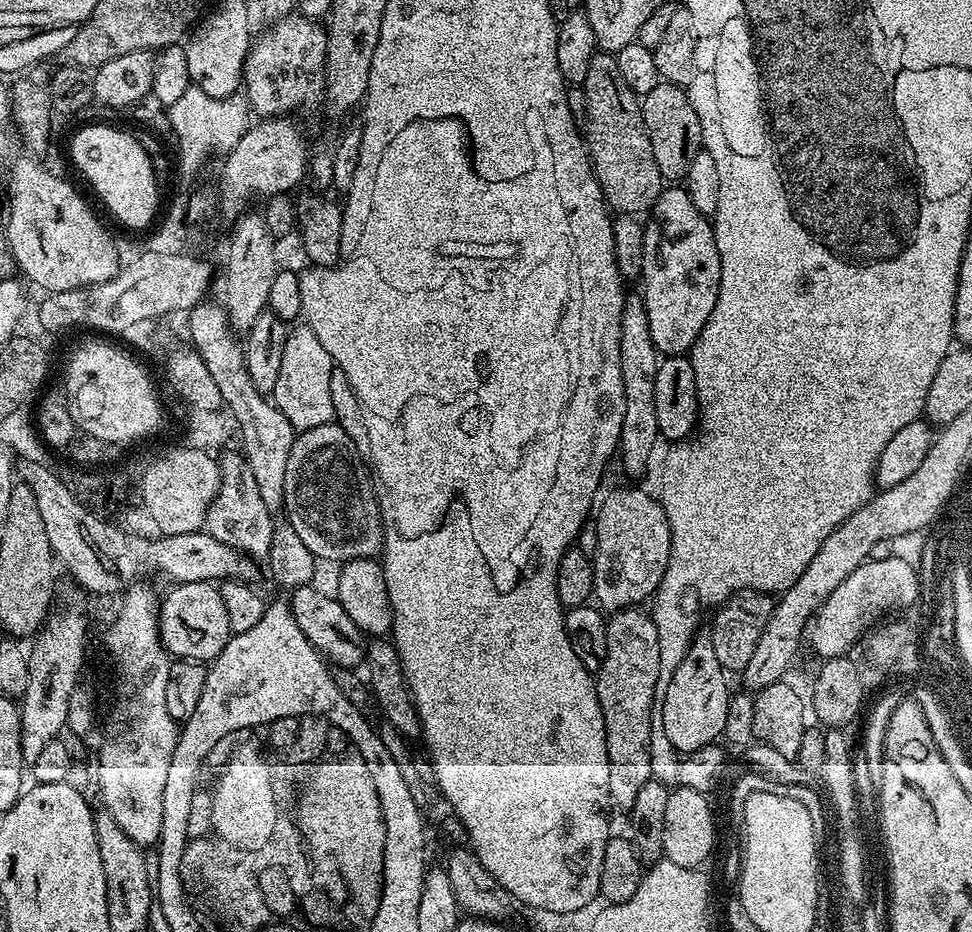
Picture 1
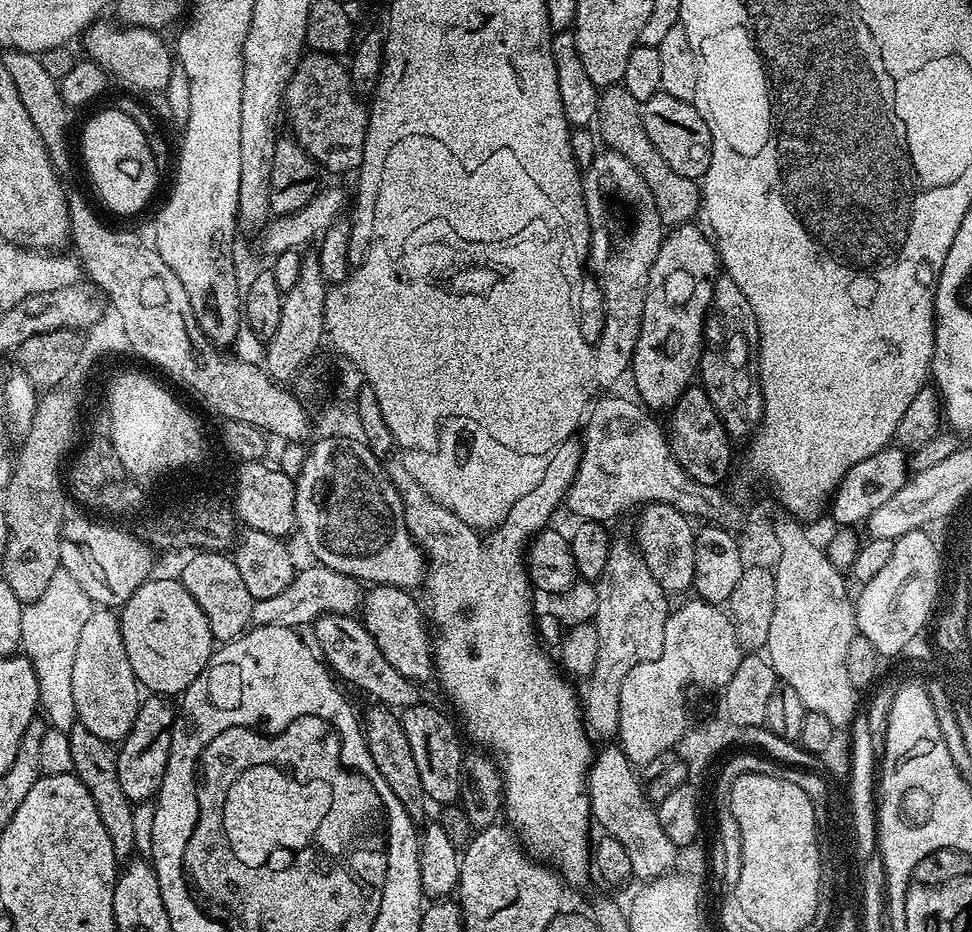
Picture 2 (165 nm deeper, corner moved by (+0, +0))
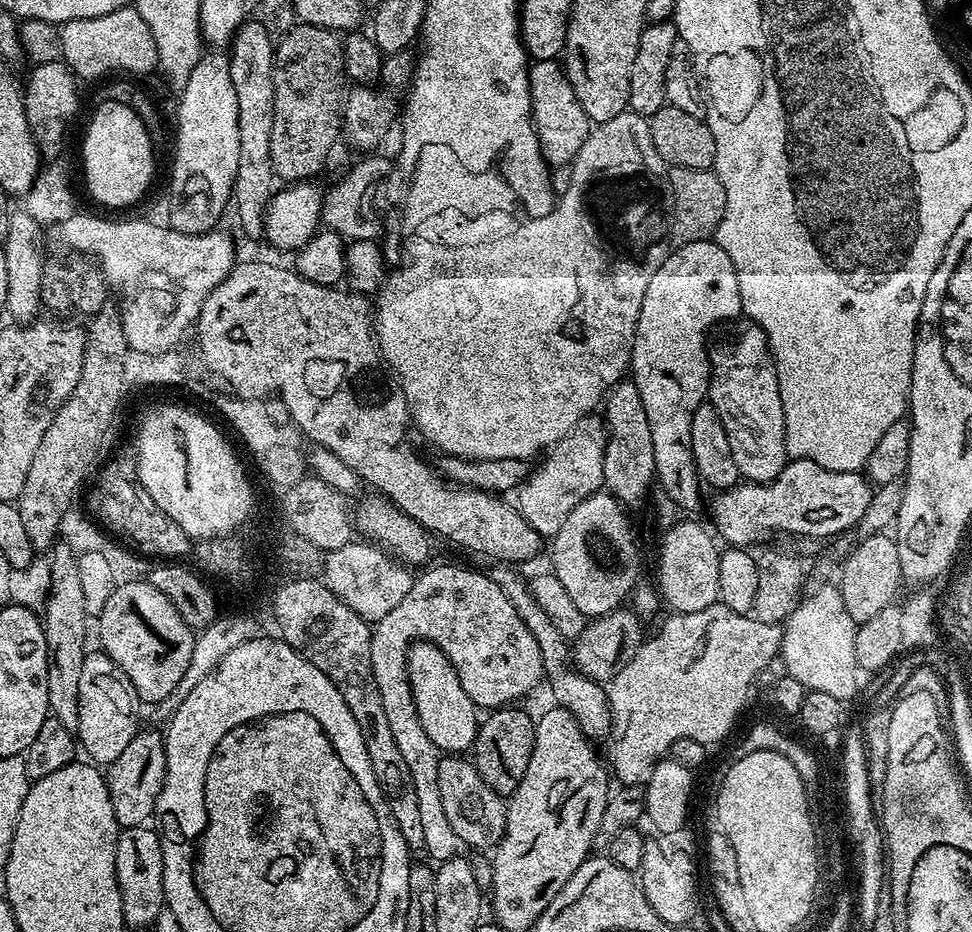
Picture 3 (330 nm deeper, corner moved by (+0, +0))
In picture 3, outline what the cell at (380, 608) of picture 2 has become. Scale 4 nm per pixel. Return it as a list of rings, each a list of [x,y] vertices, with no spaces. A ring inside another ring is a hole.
[[[429,640],[416,641],[408,651],[408,681],[426,738],[430,738],[441,753],[467,753],[476,741],[478,709],[473,693],[462,686],[450,658],[446,658],[444,651]]]

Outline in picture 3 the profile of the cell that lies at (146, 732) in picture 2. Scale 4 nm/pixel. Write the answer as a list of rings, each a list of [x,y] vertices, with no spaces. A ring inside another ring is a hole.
[[[137,731],[136,736],[130,738],[126,750],[122,750],[122,754],[118,754],[118,758],[114,758],[114,762],[106,768],[110,802],[114,806],[114,818],[120,828],[147,825],[153,819],[158,794],[166,778],[164,732],[144,731]]]

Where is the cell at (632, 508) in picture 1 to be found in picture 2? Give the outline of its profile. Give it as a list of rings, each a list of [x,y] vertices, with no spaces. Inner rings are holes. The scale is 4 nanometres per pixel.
[[[646,504],[639,512],[634,543],[644,555],[646,566],[650,566],[650,574],[654,574],[665,593],[689,591],[694,582],[696,532],[692,528],[693,521],[669,504]]]

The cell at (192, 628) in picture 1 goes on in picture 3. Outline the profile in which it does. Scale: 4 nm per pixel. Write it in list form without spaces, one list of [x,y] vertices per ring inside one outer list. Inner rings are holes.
[[[144,578],[117,584],[106,606],[102,606],[98,623],[99,647],[118,665],[122,674],[130,678],[141,702],[155,706],[162,698],[174,694],[174,686],[182,682],[182,674],[186,674],[186,666],[190,666],[196,637],[192,625],[178,614],[174,602],[170,602],[162,590]]]

